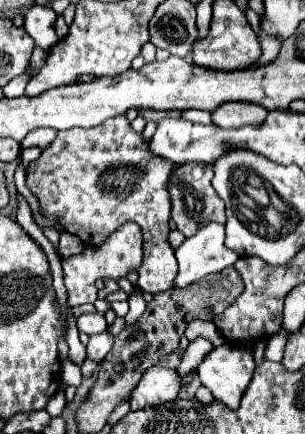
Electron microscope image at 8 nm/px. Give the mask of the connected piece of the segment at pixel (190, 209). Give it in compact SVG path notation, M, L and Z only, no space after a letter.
M182 164L174 170L174 174L170 176L170 196L172 196L172 220L176 222L178 230L184 236L194 236L204 224L210 222L226 222L226 214L224 214L224 204L220 200L220 196L214 192L212 184L212 168L210 164Z

